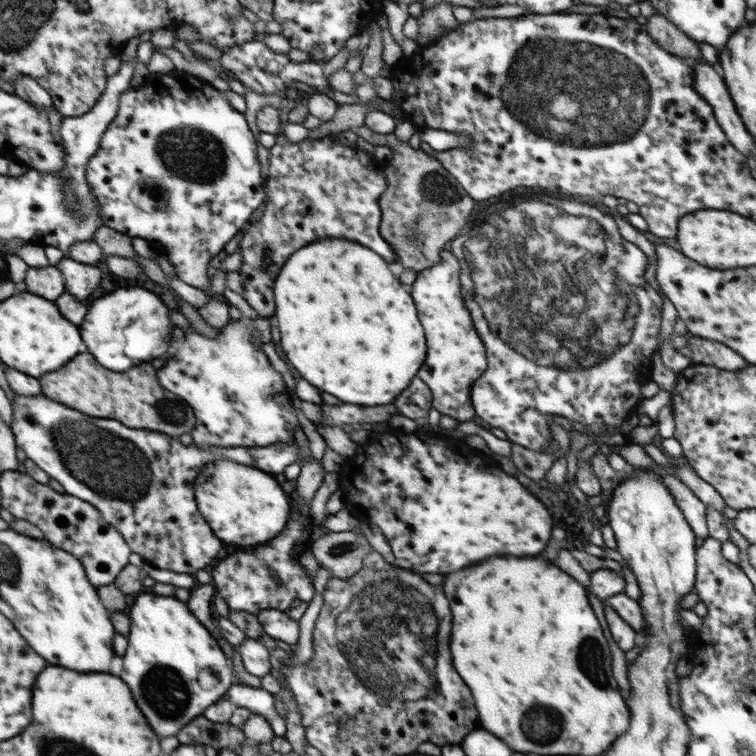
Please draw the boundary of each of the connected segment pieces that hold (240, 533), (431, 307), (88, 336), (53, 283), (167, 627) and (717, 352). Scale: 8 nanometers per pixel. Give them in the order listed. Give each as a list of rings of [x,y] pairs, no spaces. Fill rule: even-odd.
[[[214,460],[198,469],[198,480],[193,484],[198,513],[205,519],[222,542],[235,548],[266,543],[285,529],[289,518],[288,494],[276,478],[263,470],[242,466],[232,460]]]
[[[441,250],[438,264],[418,274],[412,286],[412,298],[418,308],[418,318],[426,332],[428,354],[418,378],[432,390],[432,406],[459,423],[477,420],[470,398],[472,385],[486,370],[486,350],[480,340],[472,316],[464,304],[460,282],[460,263],[452,251]]]
[[[122,288],[94,300],[80,324],[80,334],[88,352],[92,352],[104,368],[114,372],[124,372],[142,362],[150,362],[166,354],[174,342],[174,326],[168,306],[144,288]],[[136,324],[142,328],[130,328]]]
[[[57,266],[29,267],[26,276],[20,278],[26,284],[26,291],[46,300],[56,300],[62,292],[66,292],[64,275]]]
[[[148,590],[141,591],[137,598],[132,608],[128,608],[132,626],[120,678],[128,684],[140,712],[146,716],[146,722],[158,734],[158,738],[177,736],[186,724],[202,715],[236,682],[232,673],[233,661],[222,651],[217,639],[202,627],[196,616],[192,616],[183,601],[175,596],[158,596]]]
[[[688,337],[687,347],[692,350],[693,363],[715,366],[729,371],[736,371],[750,365],[737,352],[718,341],[702,337]]]

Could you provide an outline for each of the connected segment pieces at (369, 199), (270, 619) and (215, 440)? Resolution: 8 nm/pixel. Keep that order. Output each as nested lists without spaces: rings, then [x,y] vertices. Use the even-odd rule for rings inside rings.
[[[279,132],[275,136],[275,144],[270,149],[270,157],[269,157],[269,175],[265,184],[265,210],[263,214],[259,217],[257,221],[252,222],[252,225],[247,228],[246,233],[243,238],[240,240],[238,244],[238,248],[242,254],[242,265],[238,270],[238,273],[242,275],[242,284],[244,286],[244,298],[247,300],[248,304],[254,310],[258,312],[258,314],[262,314],[262,316],[268,316],[268,314],[274,314],[274,298],[272,298],[272,290],[274,289],[274,284],[276,280],[276,276],[278,276],[278,272],[280,272],[280,268],[284,266],[284,262],[288,260],[288,256],[292,254],[292,252],[296,252],[296,250],[300,250],[302,246],[306,246],[306,244],[310,244],[310,242],[314,242],[314,240],[318,240],[318,238],[326,238],[326,236],[334,236],[334,238],[348,238],[348,240],[354,240],[354,242],[360,242],[362,246],[368,246],[370,250],[374,250],[376,254],[380,254],[386,262],[394,262],[394,252],[392,252],[392,248],[382,240],[382,236],[380,236],[380,232],[378,232],[378,228],[380,228],[382,212],[380,210],[380,206],[378,201],[382,196],[382,192],[386,189],[386,176],[384,174],[384,170],[382,170],[383,162],[378,160],[376,157],[372,158],[371,156],[367,156],[360,152],[356,148],[356,146],[345,147],[340,145],[338,142],[335,142],[334,135],[326,135],[323,138],[316,138],[318,140],[312,140],[312,138],[306,138],[304,141],[298,144],[291,144],[286,140],[286,136],[284,136],[284,132]],[[270,249],[270,256],[266,256],[266,250]]]
[[[264,609],[258,611],[256,615],[264,635],[276,640],[282,640],[282,642],[286,642],[289,645],[298,643],[299,624],[292,620],[286,611]]]
[[[241,316],[240,319],[230,319],[224,328],[219,329],[216,338],[204,338],[196,332],[186,334],[186,344],[172,356],[172,360],[158,372],[158,380],[164,388],[176,392],[184,400],[192,404],[196,410],[198,424],[192,430],[192,438],[196,446],[246,446],[256,448],[273,445],[278,442],[290,444],[294,441],[295,427],[300,426],[297,412],[292,406],[288,390],[282,374],[274,369],[262,349],[254,342],[254,332],[258,332],[260,342],[270,342],[270,322],[268,320],[250,319]]]

